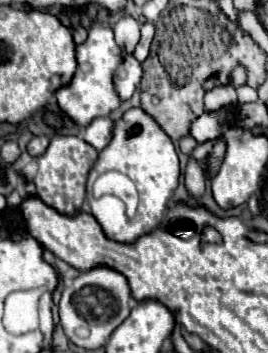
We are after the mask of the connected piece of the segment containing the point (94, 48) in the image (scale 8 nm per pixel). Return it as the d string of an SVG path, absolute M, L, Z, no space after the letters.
M93 24L89 28L87 40L83 44L79 44L75 48L75 52L77 52L77 70L75 70L71 82L61 86L55 92L55 98L57 98L59 108L65 110L65 114L69 114L69 118L73 118L79 126L85 128L95 118L107 116L111 110L115 110L121 104L121 100L117 98L115 86L113 86L113 72L119 66L119 62L123 60L123 50L113 40L113 30L109 26Z

